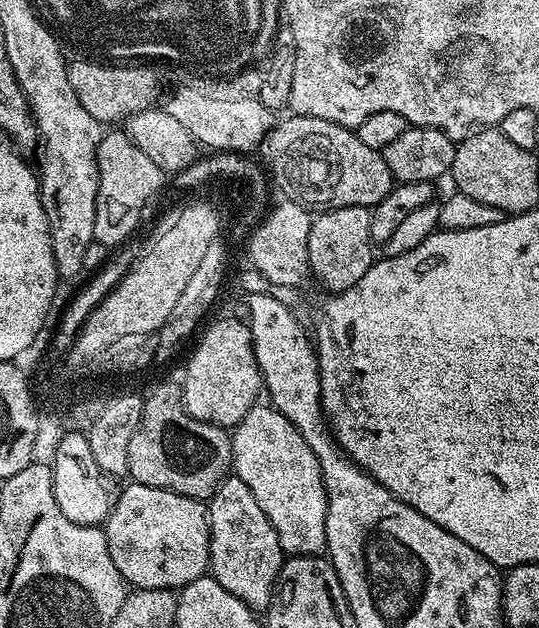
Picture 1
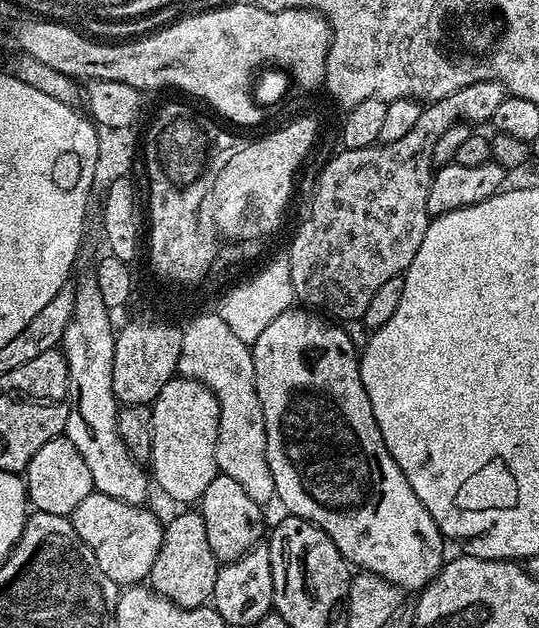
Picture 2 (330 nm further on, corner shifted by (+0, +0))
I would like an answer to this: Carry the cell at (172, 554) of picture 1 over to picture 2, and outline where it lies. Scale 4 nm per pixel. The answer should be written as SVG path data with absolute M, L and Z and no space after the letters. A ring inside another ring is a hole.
M94 490L89 496L82 498L82 503L72 511L70 519L74 530L78 530L78 538L82 538L82 542L86 542L90 550L94 550L94 558L98 558L98 566L102 566L102 574L106 574L106 578L113 580L117 586L136 586L147 581L154 566L154 558L158 558L164 533L162 520L148 506L120 502L118 498L110 498Z

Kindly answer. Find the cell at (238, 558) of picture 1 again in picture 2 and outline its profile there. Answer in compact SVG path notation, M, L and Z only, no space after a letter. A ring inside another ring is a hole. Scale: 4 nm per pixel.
M218 474L214 482L206 486L198 501L198 511L206 522L206 539L210 541L210 550L220 564L229 564L242 558L261 543L265 535L266 524L264 528L261 505L256 504L254 498L250 498L250 494L246 494L246 490L242 490L242 486L238 486L238 482L229 476Z

